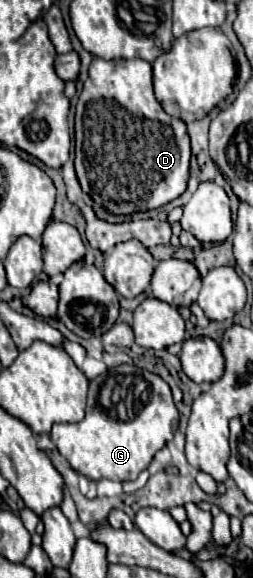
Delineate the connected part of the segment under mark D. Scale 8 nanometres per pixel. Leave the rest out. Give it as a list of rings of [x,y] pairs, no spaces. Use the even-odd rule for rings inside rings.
[[[93,57],[75,107],[75,173],[81,189],[113,215],[153,211],[185,193],[189,159],[191,147],[185,123],[167,115],[153,95],[151,63],[143,59],[105,61]]]

